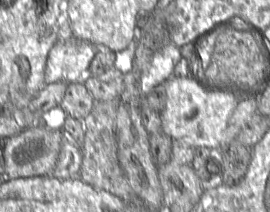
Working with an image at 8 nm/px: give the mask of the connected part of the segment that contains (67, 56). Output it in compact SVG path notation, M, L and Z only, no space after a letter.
M74 35L58 39L48 54L45 83L83 83L91 75L89 66L96 53L95 45Z

